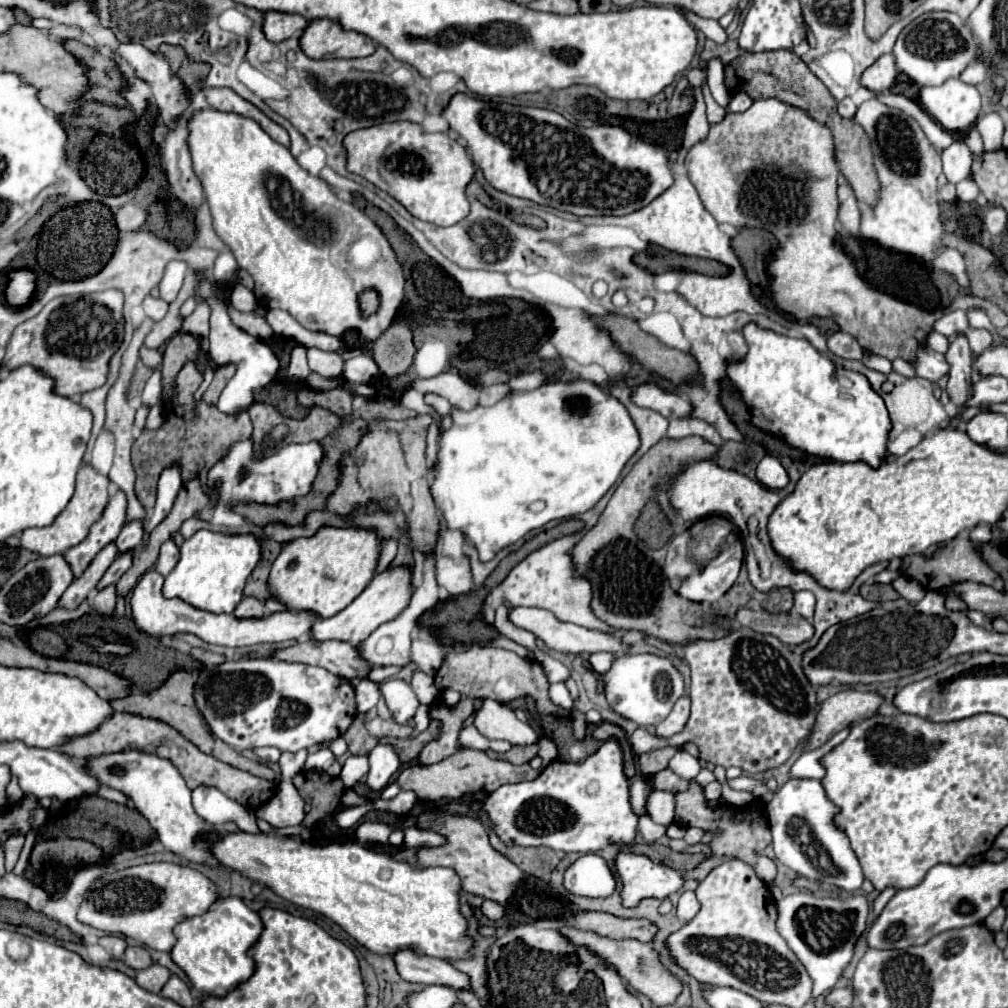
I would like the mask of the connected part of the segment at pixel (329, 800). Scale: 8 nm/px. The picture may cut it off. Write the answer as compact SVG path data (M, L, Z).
M300 772L294 778L294 786L306 802L312 804L310 814L304 818L304 826L314 826L320 818L330 814L344 794L340 778L332 778L326 772Z

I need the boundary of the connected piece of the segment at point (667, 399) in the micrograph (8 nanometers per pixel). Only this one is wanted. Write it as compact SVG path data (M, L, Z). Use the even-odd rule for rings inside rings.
M644 382L632 390L632 402L636 406L652 408L660 412L662 416L676 416L676 418L688 418L692 412L690 400L686 396L680 396L676 392L668 392L656 382Z

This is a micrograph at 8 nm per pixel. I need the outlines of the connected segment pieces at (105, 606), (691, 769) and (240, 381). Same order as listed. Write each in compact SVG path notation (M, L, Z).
M110 584L104 590L98 590L92 596L92 606L100 614L110 614L114 610L114 606L116 606L116 586Z
M678 750L674 754L674 758L670 760L670 770L674 774L678 774L680 778L686 778L686 780L692 780L698 772L700 772L700 764L698 764L698 758L686 754L684 750Z
M214 296L212 300L208 300L208 304L212 308L212 316L210 316L210 354L212 354L212 360L214 362L232 362L236 366L236 374L222 390L216 406L224 414L236 414L238 410L248 408L252 404L252 394L256 390L262 390L264 386L268 386L274 380L280 364L268 344L264 344L260 338L250 336L248 332L240 330L238 326L234 326L230 322L230 316L226 314L226 300Z

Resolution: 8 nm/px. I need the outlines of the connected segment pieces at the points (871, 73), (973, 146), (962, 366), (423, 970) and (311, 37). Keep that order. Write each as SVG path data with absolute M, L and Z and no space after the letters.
M882 54L870 68L864 70L864 74L860 76L860 84L872 92L884 92L892 86L896 74L898 70L894 66L894 56Z
M974 128L968 130L964 142L968 144L968 148L970 148L972 152L982 152L982 150L984 150L984 148L982 148L982 138L980 138L980 134L978 134Z
M960 332L954 342L950 344L948 352L944 354L946 362L950 364L950 380L948 380L948 394L954 406L960 410L966 394L970 394L970 376L972 376L972 350L968 346L968 338Z
M410 948L398 950L392 956L398 974L406 982L418 984L444 984L450 988L468 988L468 976L458 972L452 964L440 958L430 958L426 954L418 954Z
M314 20L300 36L300 48L314 60L362 58L374 52L374 42L358 32L346 32L336 22Z

